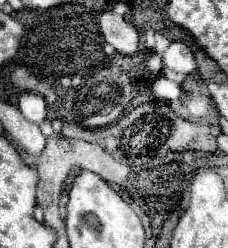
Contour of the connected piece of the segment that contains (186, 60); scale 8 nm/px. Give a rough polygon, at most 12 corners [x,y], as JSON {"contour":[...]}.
{"contour":[[183,41],[171,43],[163,63],[179,73],[197,69],[191,49]]}

